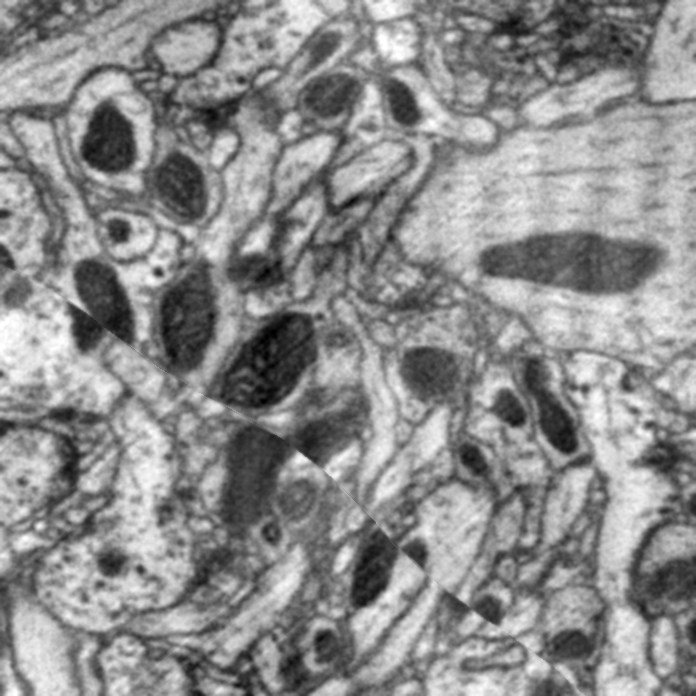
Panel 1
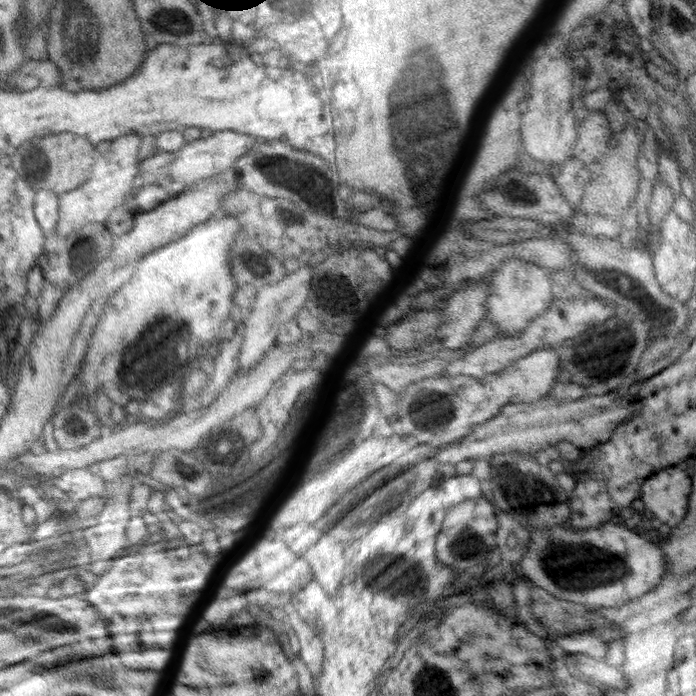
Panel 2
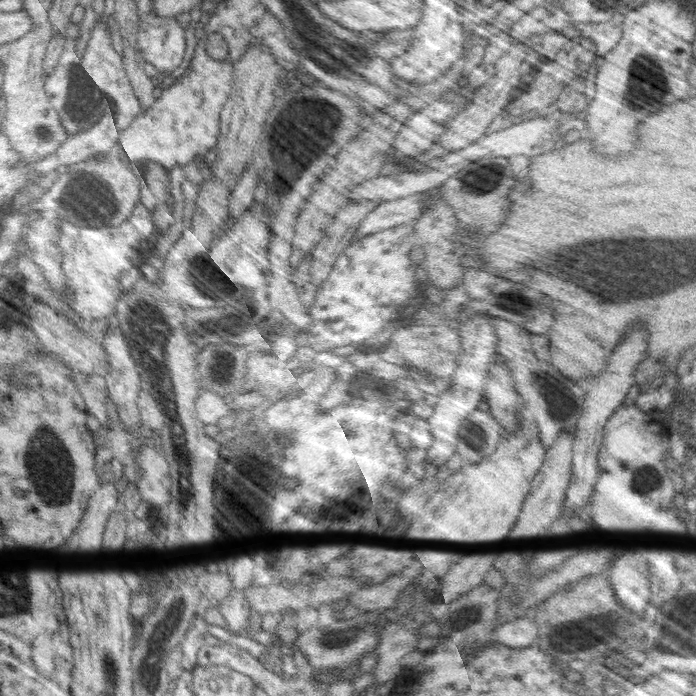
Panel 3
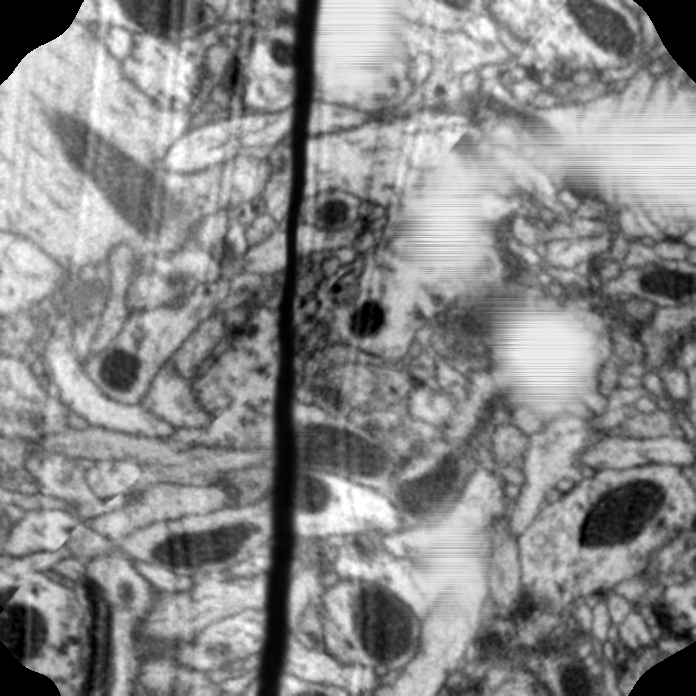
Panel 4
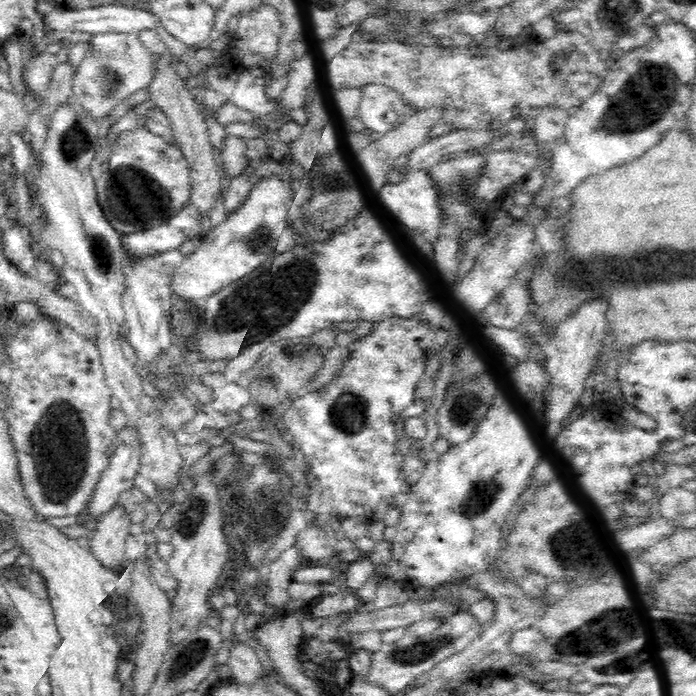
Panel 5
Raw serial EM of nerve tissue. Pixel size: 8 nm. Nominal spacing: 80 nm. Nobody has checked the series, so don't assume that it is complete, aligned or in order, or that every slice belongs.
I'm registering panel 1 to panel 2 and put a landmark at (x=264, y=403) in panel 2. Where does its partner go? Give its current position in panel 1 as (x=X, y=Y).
(x=350, y=476)

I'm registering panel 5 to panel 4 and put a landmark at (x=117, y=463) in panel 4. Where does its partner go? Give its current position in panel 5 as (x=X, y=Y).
(x=392, y=123)

